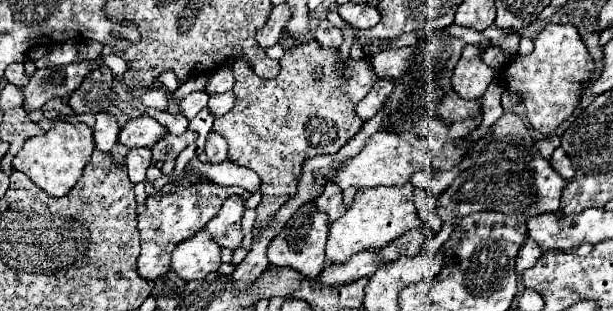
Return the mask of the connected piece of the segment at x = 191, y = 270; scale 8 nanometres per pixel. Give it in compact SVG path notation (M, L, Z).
M206 231L182 241L172 253L172 269L184 281L204 279L208 273L218 271L220 263L220 247L214 245Z

